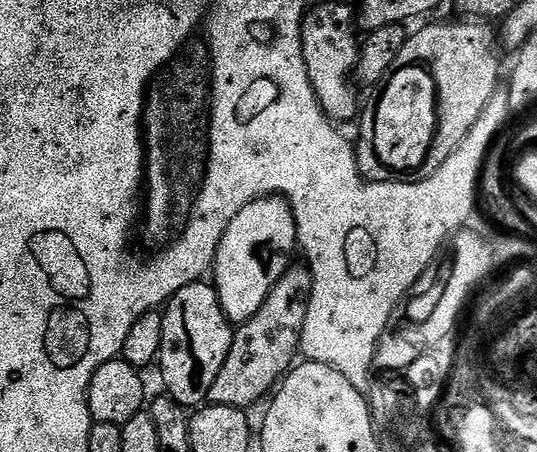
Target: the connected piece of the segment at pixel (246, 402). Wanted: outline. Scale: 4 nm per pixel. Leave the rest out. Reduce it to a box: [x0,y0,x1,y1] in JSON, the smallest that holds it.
[210,264,312,410]

